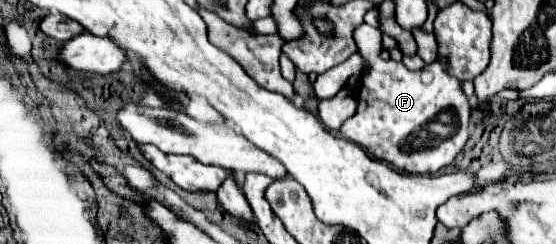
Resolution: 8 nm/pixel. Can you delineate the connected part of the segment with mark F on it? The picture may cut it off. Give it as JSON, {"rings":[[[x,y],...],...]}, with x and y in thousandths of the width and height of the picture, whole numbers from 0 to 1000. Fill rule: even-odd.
{"rings":[[[649,98],[635,123],[635,164],[646,197],[646,213],[656,230],[664,287],[649,320],[649,352],[638,369],[646,451],[638,475],[631,475],[610,533],[613,557],[624,574],[646,590],[667,648],[696,664],[710,680],[718,705],[732,713],[782,713],[793,689],[808,680],[818,639],[829,623],[836,582],[847,549],[847,434],[840,393],[833,385],[829,336],[804,295],[804,238],[786,238],[775,262],[764,262],[764,279],[739,295],[721,254],[710,246],[685,246],[685,123],[671,115],[664,98]]]}

